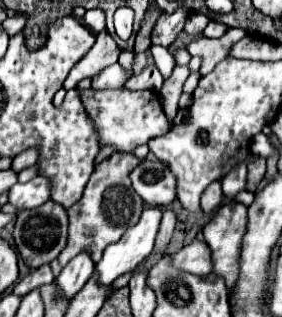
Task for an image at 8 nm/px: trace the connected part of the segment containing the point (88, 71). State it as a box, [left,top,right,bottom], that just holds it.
[63,31,121,91]

